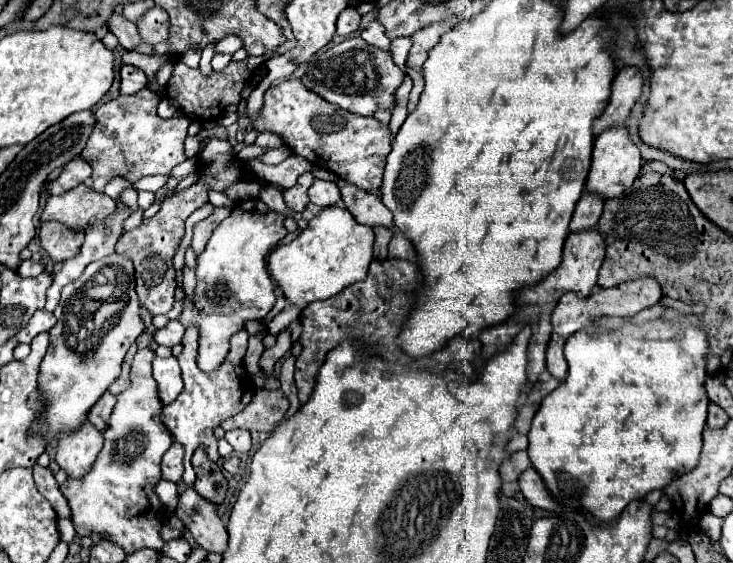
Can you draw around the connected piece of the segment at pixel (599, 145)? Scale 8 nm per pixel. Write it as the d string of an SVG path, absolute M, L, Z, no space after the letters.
M624 126L608 128L602 134L598 134L596 140L594 140L592 168L590 168L590 174L588 174L588 180L586 180L586 190L596 192L596 194L600 194L604 198L620 196L620 192L624 192L628 186L632 186L632 182L640 174L640 168L642 168L640 150L630 140L628 128L624 128Z

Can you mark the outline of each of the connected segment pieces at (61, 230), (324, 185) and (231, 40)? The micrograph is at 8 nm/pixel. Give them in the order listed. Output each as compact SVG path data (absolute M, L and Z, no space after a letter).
M52 222L42 224L40 228L42 228L40 230L42 248L50 254L54 262L68 260L80 252L84 242L84 232L72 230L66 224L52 224Z
M314 180L312 186L308 188L308 196L310 196L310 202L314 202L320 208L334 206L340 200L340 192L336 184L328 180Z
M234 34L234 36L224 36L224 38L218 42L216 50L218 50L218 52L230 52L230 54L234 54L234 52L240 50L242 46L244 46L244 40Z

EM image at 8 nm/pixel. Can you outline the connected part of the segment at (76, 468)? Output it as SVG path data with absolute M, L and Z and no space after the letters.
M88 422L76 436L64 436L64 440L56 444L56 450L56 462L66 470L68 478L82 478L90 472L102 450L102 434Z

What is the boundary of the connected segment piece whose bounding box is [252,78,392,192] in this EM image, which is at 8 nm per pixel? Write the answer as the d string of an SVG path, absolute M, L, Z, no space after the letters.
M288 78L282 80L276 86L270 86L264 94L264 108L262 108L262 116L258 120L252 120L254 128L264 132L276 132L284 144L298 156L310 160L316 168L326 168L330 172L334 172L338 178L366 190L378 190L382 184L382 174L384 174L384 164L386 164L386 156L390 154L390 128L384 126L382 122L378 122L376 118L358 118L352 116L350 112L344 112L342 108L336 108L332 104L328 104L326 100L322 100L318 94L310 92L300 78Z

